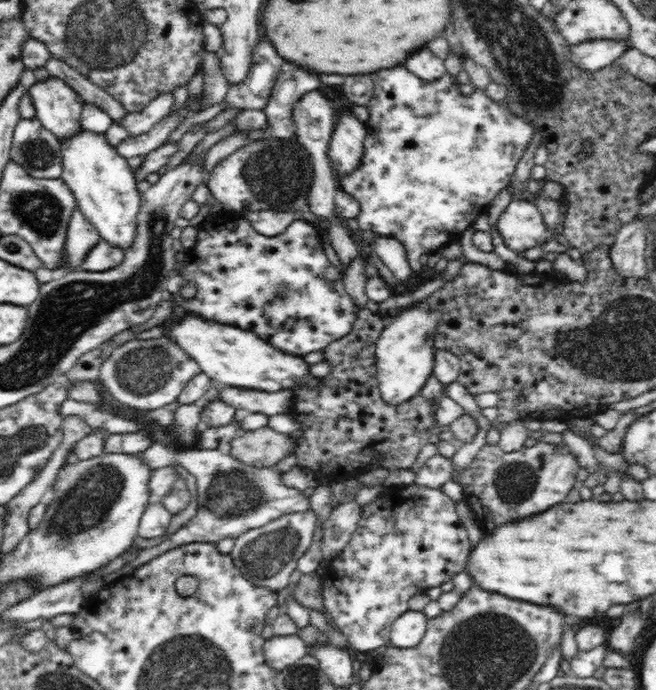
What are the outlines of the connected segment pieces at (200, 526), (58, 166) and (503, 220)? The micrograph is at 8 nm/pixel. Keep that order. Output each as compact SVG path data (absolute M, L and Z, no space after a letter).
M195 446L178 450L178 456L174 460L196 478L199 496L197 515L161 544L141 550L133 562L133 567L151 562L154 558L182 545L200 542L217 544L226 538L236 539L240 534L252 528L260 528L284 514L304 512L311 508L309 497L304 495L302 490L288 488L280 483L280 475L281 480L283 475L276 467L256 468L244 465L226 449L204 450Z
M34 117L31 119L22 119L13 134L13 142L10 151L10 158L16 164L19 164L24 170L35 179L57 179L62 176L62 149L60 146L49 146L43 144L40 140L41 123Z
M514 199L497 220L497 231L512 252L524 252L544 243L547 229L536 205L526 199Z

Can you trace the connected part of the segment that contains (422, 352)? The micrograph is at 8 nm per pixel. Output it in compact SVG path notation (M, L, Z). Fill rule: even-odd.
M414 304L399 310L396 316L387 318L380 332L375 352L378 388L382 400L390 406L398 406L412 396L419 394L423 384L433 374L433 356L436 327L440 324L441 314L431 310L429 304Z

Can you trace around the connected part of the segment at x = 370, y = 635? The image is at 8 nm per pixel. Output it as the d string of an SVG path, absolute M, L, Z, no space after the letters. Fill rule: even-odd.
M416 483L394 487L391 491L379 496L375 501L360 506L360 516L356 530L354 531L354 536L352 535L350 543L345 546L342 553L328 563L329 570L323 581L322 594L324 609L326 609L325 617L330 617L330 620L336 625L337 630L346 636L350 646L354 648L354 650L357 650L359 656L376 649L384 648L389 644L390 640L388 630L391 629L392 624L394 624L399 617L402 617L409 610L407 603L410 598L417 594L424 595L430 588L441 587L442 584L452 581L456 574L466 572L471 550L468 533L462 522L460 522L460 517L456 510L456 503L452 498L444 494L440 489L428 488Z

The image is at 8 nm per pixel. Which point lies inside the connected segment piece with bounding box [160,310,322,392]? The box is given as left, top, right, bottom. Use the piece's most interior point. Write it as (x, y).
(231, 356)

